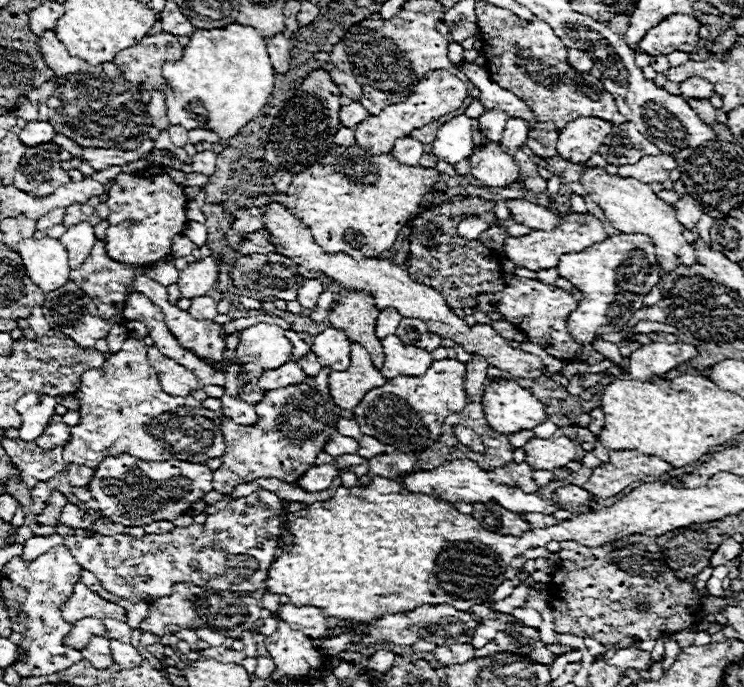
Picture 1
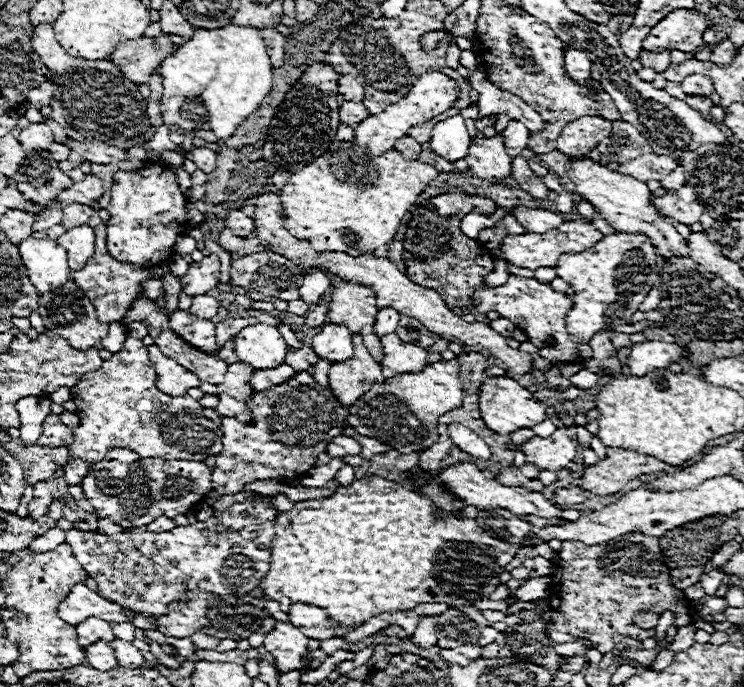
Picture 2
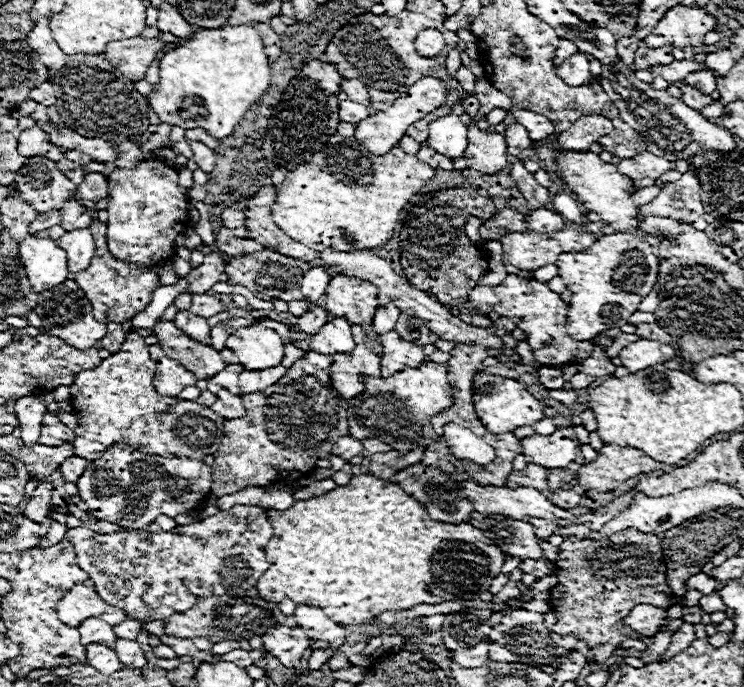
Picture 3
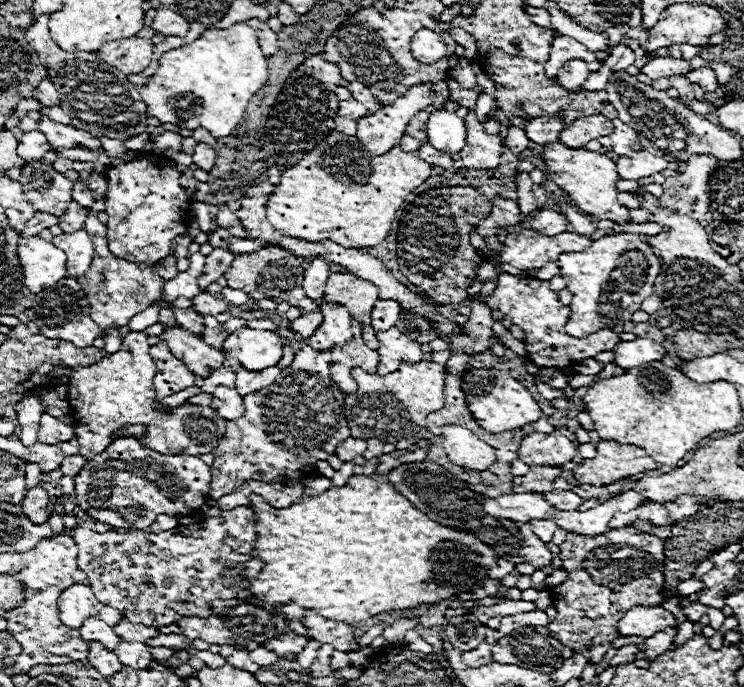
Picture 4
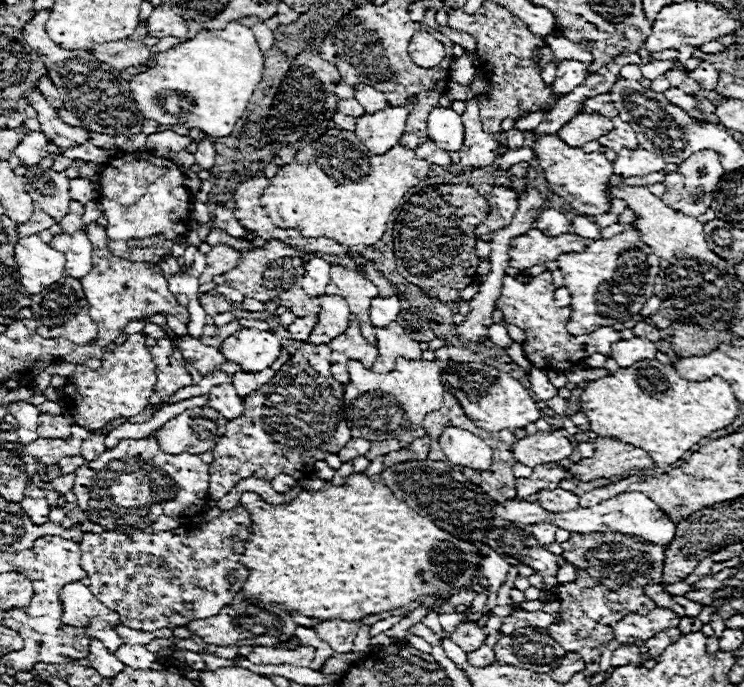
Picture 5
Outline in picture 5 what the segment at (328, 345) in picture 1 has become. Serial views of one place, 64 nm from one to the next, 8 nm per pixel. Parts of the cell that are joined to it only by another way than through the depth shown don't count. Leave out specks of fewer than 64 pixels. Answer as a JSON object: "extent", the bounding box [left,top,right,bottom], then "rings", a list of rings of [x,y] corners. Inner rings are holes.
{"extent":[308,296,350,344],"rings":[[[320,296],[320,314],[318,314],[318,324],[316,328],[312,330],[308,342],[310,344],[328,344],[332,342],[336,336],[342,336],[350,324],[348,316],[350,316],[350,310],[348,310],[348,304],[340,298],[340,296]]]}

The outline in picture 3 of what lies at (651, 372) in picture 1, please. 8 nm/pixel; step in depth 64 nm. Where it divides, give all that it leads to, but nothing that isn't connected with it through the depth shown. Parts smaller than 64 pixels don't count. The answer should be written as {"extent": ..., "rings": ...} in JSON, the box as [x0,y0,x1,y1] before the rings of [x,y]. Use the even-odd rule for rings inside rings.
{"extent":[618,340,676,374],"rings":[[[638,340],[634,344],[628,344],[618,358],[622,360],[622,366],[626,366],[632,374],[652,366],[652,364],[664,364],[676,356],[676,348],[670,344],[662,344],[656,340]]]}

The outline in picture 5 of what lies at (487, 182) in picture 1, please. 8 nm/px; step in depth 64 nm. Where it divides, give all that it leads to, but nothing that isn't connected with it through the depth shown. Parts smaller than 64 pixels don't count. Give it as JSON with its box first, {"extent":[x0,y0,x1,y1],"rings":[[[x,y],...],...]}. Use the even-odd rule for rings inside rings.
{"extent":[460,100,500,168],"rings":[[[472,100],[466,104],[466,112],[462,114],[464,120],[464,148],[460,148],[460,164],[466,168],[484,168],[494,164],[498,158],[500,144],[494,140],[492,134],[482,130],[478,102]]]}

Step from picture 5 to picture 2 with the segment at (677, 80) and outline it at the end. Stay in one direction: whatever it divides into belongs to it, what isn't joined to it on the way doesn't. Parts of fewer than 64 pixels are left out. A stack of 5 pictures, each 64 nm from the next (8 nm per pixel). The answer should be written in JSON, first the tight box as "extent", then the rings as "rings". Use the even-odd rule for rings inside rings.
{"extent":[684,96,714,120],"rings":[[[686,96],[684,102],[688,102],[692,108],[696,108],[700,114],[704,114],[706,120],[712,120],[712,116],[710,116],[710,108],[712,108],[714,104],[712,104],[710,98],[706,98],[706,96]]]}

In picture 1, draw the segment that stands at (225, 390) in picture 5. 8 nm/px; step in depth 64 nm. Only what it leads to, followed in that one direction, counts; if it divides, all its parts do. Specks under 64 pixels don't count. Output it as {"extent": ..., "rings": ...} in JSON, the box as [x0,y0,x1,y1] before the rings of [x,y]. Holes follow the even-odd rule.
{"extent":[220,396,258,426],"rings":[[[222,396],[220,402],[222,402],[224,416],[232,418],[236,424],[250,426],[250,424],[256,424],[256,422],[258,422],[258,414],[256,414],[256,410],[252,408],[252,404],[244,402],[244,400],[238,400],[238,398],[234,398],[234,396]]]}

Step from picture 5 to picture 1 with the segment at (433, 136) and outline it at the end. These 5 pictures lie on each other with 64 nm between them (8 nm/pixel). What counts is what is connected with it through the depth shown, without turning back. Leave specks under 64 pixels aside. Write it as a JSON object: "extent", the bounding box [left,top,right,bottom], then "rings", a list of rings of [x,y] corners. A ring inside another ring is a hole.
{"extent":[432,114,474,164],"rings":[[[460,114],[440,126],[440,132],[436,140],[432,142],[432,154],[438,160],[444,160],[448,164],[456,164],[464,158],[468,158],[474,150],[472,140],[472,118]]]}

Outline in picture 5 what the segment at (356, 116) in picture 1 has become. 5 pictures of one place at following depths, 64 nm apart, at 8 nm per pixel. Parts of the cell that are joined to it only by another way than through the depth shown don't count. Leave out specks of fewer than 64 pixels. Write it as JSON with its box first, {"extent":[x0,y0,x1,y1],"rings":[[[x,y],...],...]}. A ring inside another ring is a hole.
{"extent":[336,98,364,116],"rings":[[[348,98],[348,100],[338,100],[338,106],[336,106],[338,112],[344,112],[346,116],[362,116],[364,114],[364,108],[360,106],[358,100],[354,98]]]}

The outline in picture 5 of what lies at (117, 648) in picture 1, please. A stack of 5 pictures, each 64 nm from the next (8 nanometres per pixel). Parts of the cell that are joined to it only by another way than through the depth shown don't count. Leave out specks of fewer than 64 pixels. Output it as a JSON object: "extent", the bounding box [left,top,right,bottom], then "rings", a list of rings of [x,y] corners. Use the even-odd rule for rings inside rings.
{"extent":[114,644,156,668],"rings":[[[122,644],[114,654],[124,666],[130,668],[150,668],[150,664],[156,662],[156,656],[142,644]]]}

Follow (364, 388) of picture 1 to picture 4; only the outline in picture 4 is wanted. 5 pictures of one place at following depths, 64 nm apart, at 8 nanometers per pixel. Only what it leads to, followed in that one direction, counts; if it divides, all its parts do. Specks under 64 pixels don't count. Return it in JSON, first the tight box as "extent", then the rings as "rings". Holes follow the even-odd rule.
{"extent":[332,320,378,394],"rings":[[[352,320],[352,342],[346,344],[344,348],[334,348],[332,350],[332,380],[338,384],[338,388],[346,394],[346,392],[356,392],[358,384],[354,382],[352,368],[360,366],[364,368],[364,372],[378,372],[378,352],[370,350],[364,340],[362,340],[362,326]]]}

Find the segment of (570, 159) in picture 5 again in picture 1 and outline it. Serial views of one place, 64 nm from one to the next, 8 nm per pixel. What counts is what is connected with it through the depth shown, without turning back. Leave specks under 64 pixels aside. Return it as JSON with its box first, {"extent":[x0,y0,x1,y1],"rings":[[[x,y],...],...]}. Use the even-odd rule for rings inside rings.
{"extent":[580,166,696,272],"rings":[[[584,166],[580,184],[584,186],[586,196],[590,196],[590,200],[596,202],[604,210],[606,218],[610,220],[610,224],[614,224],[616,230],[626,232],[626,234],[644,232],[646,236],[650,236],[656,242],[658,252],[662,252],[660,264],[662,264],[664,272],[672,272],[680,264],[684,264],[684,266],[696,264],[696,250],[686,242],[686,238],[682,234],[684,226],[676,220],[674,208],[666,200],[658,198],[648,184],[642,184],[634,178],[610,176],[606,170],[588,168],[588,166]]]}

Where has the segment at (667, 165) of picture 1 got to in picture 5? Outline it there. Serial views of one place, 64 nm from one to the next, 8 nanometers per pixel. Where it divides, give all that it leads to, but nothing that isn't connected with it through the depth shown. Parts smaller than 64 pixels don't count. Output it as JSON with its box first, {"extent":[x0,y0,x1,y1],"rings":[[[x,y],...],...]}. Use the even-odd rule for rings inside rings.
{"extent":[614,148,666,178],"rings":[[[644,148],[638,150],[622,150],[618,158],[614,160],[614,174],[620,178],[632,178],[632,176],[646,176],[652,172],[662,172],[666,168],[666,162]]]}

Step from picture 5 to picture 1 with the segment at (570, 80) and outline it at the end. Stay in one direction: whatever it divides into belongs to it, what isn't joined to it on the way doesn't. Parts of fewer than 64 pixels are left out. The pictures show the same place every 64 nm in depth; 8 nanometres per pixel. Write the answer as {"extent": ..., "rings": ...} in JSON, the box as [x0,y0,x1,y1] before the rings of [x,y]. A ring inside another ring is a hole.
{"extent":[568,48,594,74],"rings":[[[568,48],[568,62],[580,74],[590,74],[590,70],[594,66],[594,60],[586,52],[576,50],[576,48]]]}

